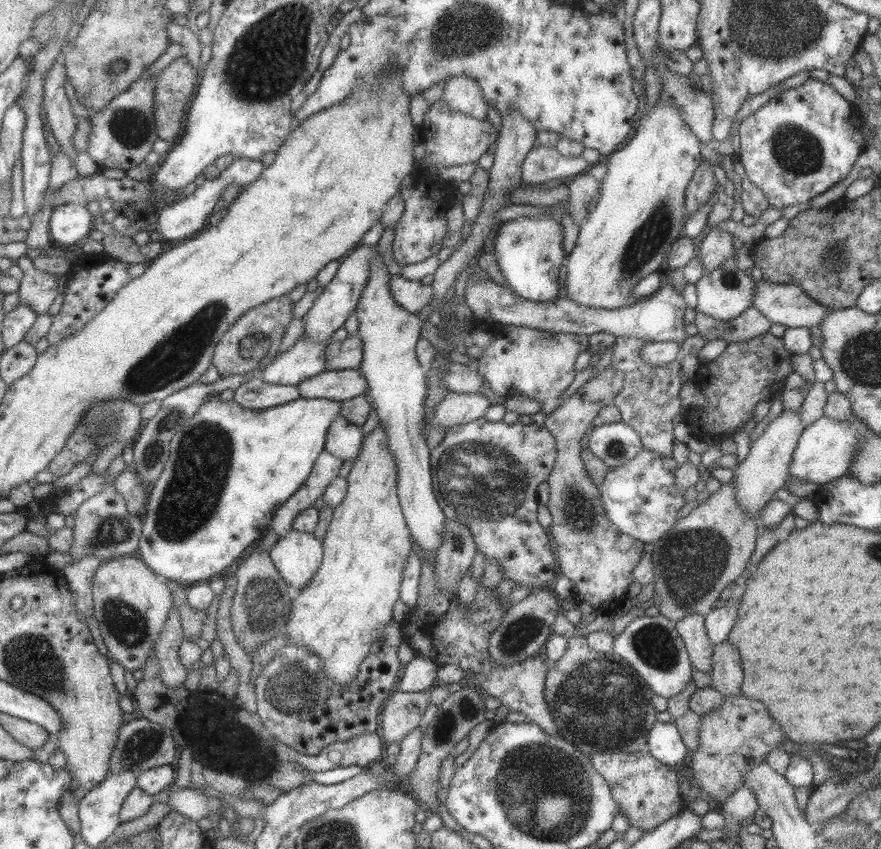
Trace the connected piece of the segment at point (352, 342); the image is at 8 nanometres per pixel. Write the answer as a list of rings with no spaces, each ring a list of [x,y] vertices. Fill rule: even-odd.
[[[358,331],[347,334],[341,341],[331,340],[326,345],[326,370],[359,369],[362,359],[362,342]]]

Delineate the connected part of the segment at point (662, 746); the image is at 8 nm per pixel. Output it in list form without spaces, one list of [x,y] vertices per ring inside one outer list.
[[[657,720],[649,729],[645,748],[656,761],[674,769],[681,764],[688,751],[674,723]]]

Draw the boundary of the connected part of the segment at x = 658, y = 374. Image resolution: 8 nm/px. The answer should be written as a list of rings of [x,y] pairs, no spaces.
[[[633,336],[616,337],[615,349],[613,349],[610,366],[612,369],[623,373],[623,386],[614,398],[613,404],[620,411],[620,421],[631,426],[639,436],[643,449],[653,451],[657,457],[669,459],[672,456],[674,444],[673,424],[671,419],[675,415],[681,415],[684,408],[679,405],[677,395],[683,383],[679,373],[680,358],[673,362],[653,365],[638,355],[641,348],[647,344]]]

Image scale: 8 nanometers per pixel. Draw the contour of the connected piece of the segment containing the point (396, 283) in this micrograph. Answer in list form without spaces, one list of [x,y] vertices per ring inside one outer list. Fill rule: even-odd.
[[[391,275],[389,280],[388,287],[391,296],[401,308],[416,314],[425,305],[428,305],[433,294],[429,285],[423,285],[419,281],[405,279],[401,275]]]

